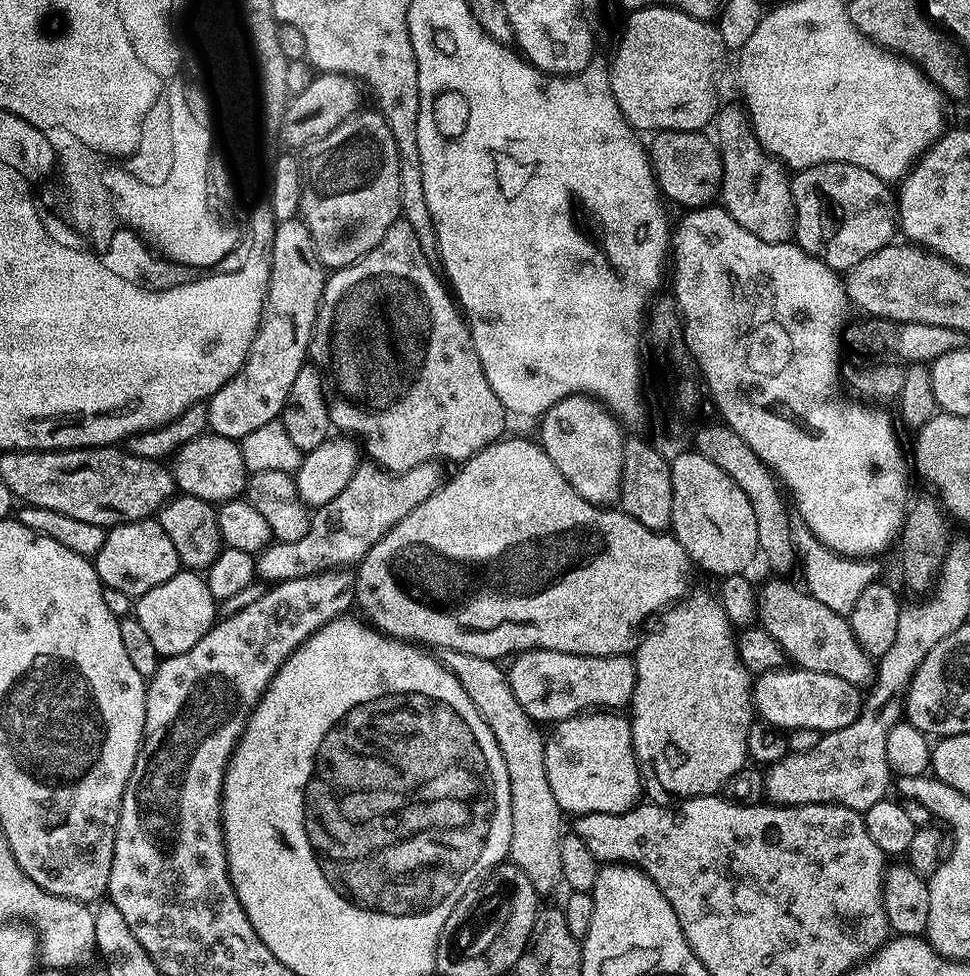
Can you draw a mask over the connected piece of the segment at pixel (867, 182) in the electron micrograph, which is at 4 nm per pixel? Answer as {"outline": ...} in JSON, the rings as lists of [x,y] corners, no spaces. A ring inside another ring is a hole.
{"outline":[[[830,162],[829,164],[816,164],[812,168],[801,168],[791,177],[792,182],[792,205],[796,211],[796,219],[794,221],[794,240],[799,244],[803,252],[809,252],[812,256],[817,256],[826,266],[836,269],[837,273],[847,273],[852,268],[858,266],[864,258],[869,258],[878,250],[882,250],[890,243],[893,243],[894,237],[898,232],[898,200],[887,183],[879,180],[874,174],[870,174],[870,170],[862,170],[862,166],[854,166],[853,164],[843,164],[842,162]]]}

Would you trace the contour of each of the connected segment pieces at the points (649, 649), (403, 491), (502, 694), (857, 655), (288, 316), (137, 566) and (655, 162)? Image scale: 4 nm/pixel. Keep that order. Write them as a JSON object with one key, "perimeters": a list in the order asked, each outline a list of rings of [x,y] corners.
{"perimeters":[[[[708,592],[686,596],[677,599],[655,621],[657,624],[643,633],[634,653],[632,748],[640,765],[643,791],[654,804],[668,804],[668,796],[676,796],[677,801],[690,796],[715,796],[750,760],[747,738],[754,725],[753,673],[742,662],[734,626],[719,599]]],[[[371,462],[356,465],[356,472],[346,482],[338,498],[330,498],[311,513],[310,530],[298,542],[273,542],[256,556],[256,574],[261,581],[279,582],[306,578],[332,568],[359,565],[370,549],[384,537],[414,506],[422,506],[442,483],[441,465],[419,464],[405,472],[390,472]]],[[[453,648],[443,649],[438,659],[462,682],[462,690],[466,690],[470,702],[474,702],[474,710],[482,714],[486,726],[490,726],[490,734],[494,734],[494,742],[498,742],[498,750],[502,750],[502,762],[506,762],[506,774],[510,778],[512,829],[508,855],[511,863],[530,878],[536,893],[552,892],[562,880],[562,813],[546,779],[545,733],[540,733],[541,725],[522,710],[518,698],[514,698],[507,671],[500,669],[497,661],[462,654]]],[[[772,578],[758,592],[758,624],[764,628],[795,667],[818,674],[834,674],[858,689],[864,690],[875,681],[873,657],[858,646],[847,615],[835,613],[803,587],[795,588],[788,578]]],[[[303,219],[282,220],[273,227],[271,257],[264,316],[260,320],[260,328],[256,331],[246,362],[241,366],[240,373],[230,378],[230,382],[226,382],[226,386],[222,386],[222,390],[218,390],[212,395],[211,400],[207,401],[209,429],[215,435],[225,436],[237,442],[258,430],[260,426],[277,419],[284,411],[290,386],[294,386],[294,378],[298,378],[298,370],[302,370],[302,366],[309,359],[308,347],[312,341],[312,331],[320,309],[320,299],[324,293],[326,269],[314,250],[314,238],[310,238],[310,230],[304,225]]],[[[156,518],[116,524],[107,529],[102,550],[98,550],[94,563],[98,578],[105,588],[122,590],[122,594],[133,598],[146,594],[146,590],[154,590],[154,586],[162,586],[162,582],[174,578],[174,574],[182,568],[174,542],[170,542],[166,530],[162,530]]],[[[658,132],[647,145],[648,159],[656,175],[656,184],[665,201],[677,204],[680,210],[706,208],[720,200],[722,158],[711,135],[699,132]]]]}

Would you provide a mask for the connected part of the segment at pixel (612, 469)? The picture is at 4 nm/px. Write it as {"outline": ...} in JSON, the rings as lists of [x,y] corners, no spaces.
{"outline":[[[567,396],[560,400],[550,411],[544,413],[540,424],[538,443],[544,453],[558,466],[558,474],[570,482],[570,486],[583,500],[597,506],[612,506],[619,501],[620,483],[622,482],[622,462],[624,461],[625,433],[620,433],[617,417],[613,416],[603,403],[590,396]]]}

